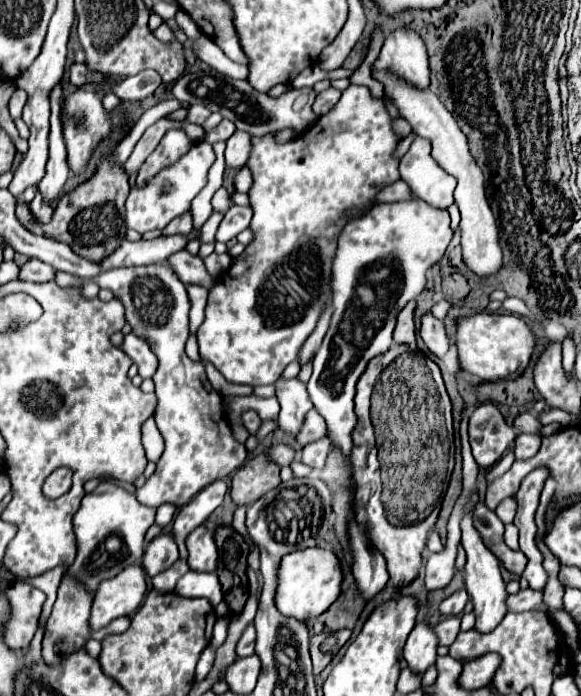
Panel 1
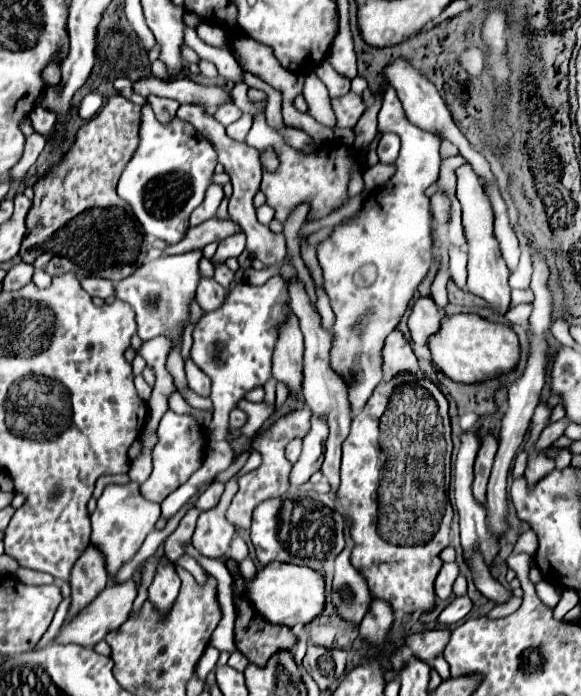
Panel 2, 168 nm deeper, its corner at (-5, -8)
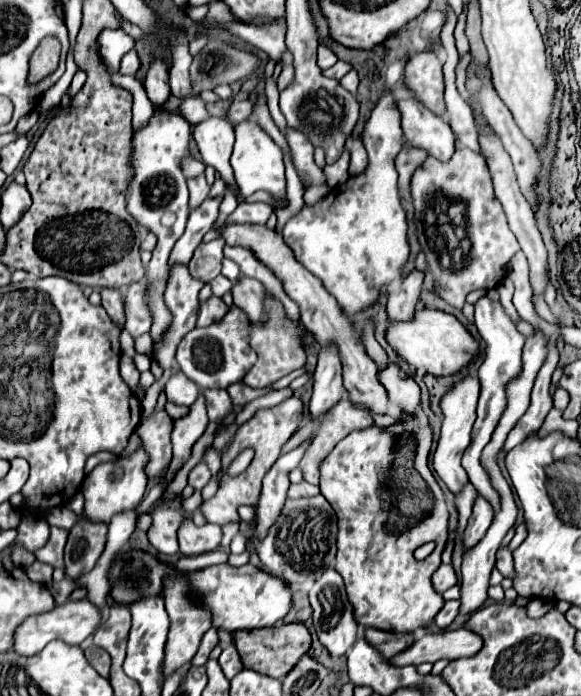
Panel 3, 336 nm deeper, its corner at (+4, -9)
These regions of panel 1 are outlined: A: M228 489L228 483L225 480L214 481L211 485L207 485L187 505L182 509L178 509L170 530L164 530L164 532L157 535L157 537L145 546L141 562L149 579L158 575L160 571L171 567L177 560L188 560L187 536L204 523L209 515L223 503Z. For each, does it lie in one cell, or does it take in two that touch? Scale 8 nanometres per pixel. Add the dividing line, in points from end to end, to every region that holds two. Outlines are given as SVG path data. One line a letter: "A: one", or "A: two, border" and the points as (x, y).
A: two, border (170, 529), (177, 545), (179, 559)

